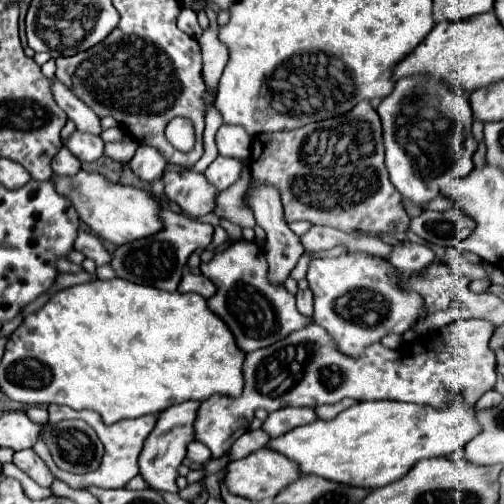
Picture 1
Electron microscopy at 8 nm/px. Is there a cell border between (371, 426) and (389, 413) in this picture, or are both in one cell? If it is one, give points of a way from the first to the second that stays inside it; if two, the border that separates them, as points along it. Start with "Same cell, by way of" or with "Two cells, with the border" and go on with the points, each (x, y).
Same cell, by way of (375, 416)

